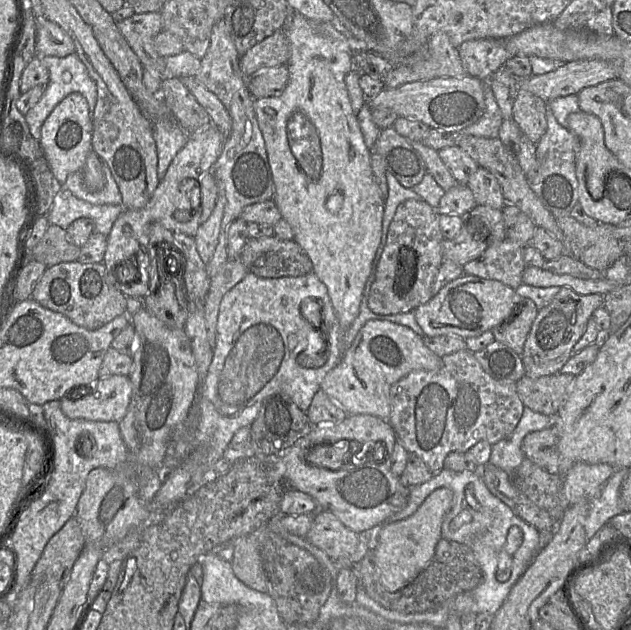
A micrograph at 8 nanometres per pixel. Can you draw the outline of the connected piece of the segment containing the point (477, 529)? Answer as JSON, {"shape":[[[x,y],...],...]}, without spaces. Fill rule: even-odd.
{"shape":[[[466,489],[466,500],[476,512],[463,510],[454,520],[454,529],[447,532],[445,539],[456,541],[469,546],[474,553],[483,573],[483,577],[478,586],[472,590],[473,611],[478,614],[495,613],[502,606],[513,585],[525,573],[539,549],[539,531],[521,518],[517,517],[512,508],[507,504],[495,504],[489,506],[489,512],[477,505],[472,489]],[[512,526],[516,526],[522,533],[522,541],[513,554],[508,554],[505,546],[507,543],[508,531]]]}

